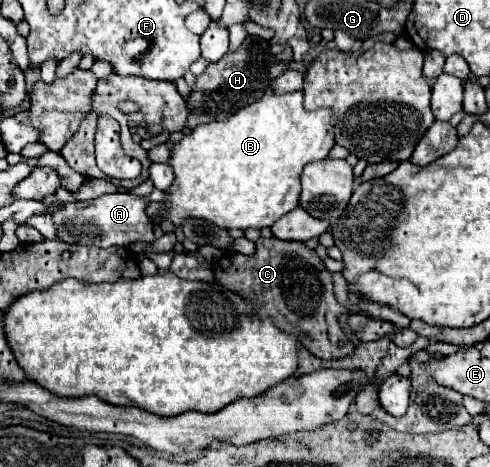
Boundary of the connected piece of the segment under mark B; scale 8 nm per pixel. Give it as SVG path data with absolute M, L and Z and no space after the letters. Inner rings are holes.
M302 92L270 96L264 94L258 102L244 106L228 120L208 122L184 134L170 148L168 166L174 170L174 182L164 192L164 214L160 220L170 220L174 226L182 226L188 218L208 220L220 228L266 228L278 218L298 206L300 196L300 172L308 162L324 160L334 146L334 130L330 124L330 110L308 112L302 106Z

